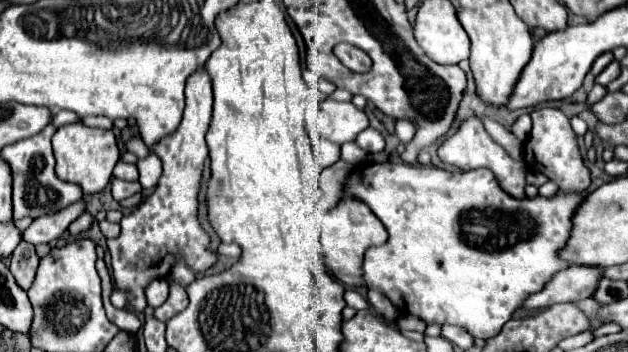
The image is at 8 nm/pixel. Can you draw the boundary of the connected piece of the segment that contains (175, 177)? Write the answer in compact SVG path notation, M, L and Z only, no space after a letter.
M203 68L187 80L185 98L187 106L179 128L169 138L161 138L153 144L153 152L163 164L163 174L155 192L147 200L143 200L129 216L123 216L121 234L107 240L115 278L111 300L117 308L131 306L137 312L143 312L143 308L147 306L147 284L167 278L177 262L187 264L195 274L205 274L219 262L219 254L209 250L211 236L205 232L197 218L203 166L209 156L205 134L209 130L213 112L211 80Z

